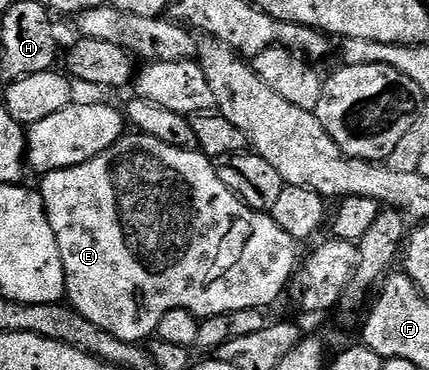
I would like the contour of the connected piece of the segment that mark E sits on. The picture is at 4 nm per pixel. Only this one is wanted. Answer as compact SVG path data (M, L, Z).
M127 134L122 140L109 146L109 150L97 154L97 158L72 168L62 168L56 172L46 173L42 180L43 205L47 211L49 222L53 226L57 246L61 250L61 262L65 266L66 299L71 307L76 308L85 318L89 318L89 322L93 322L93 326L101 326L101 330L113 334L113 338L121 338L121 342L139 344L150 341L159 331L161 318L165 318L165 314L169 314L169 310L178 308L189 310L194 316L200 318L250 308L267 310L267 307L282 292L288 291L291 277L294 276L295 269L301 260L300 245L296 240L281 226L277 226L275 219L267 212L258 212L243 200L236 198L229 190L229 186L225 186L225 182L221 182L221 178L215 172L214 163L198 150L194 152L177 150L152 136Z

